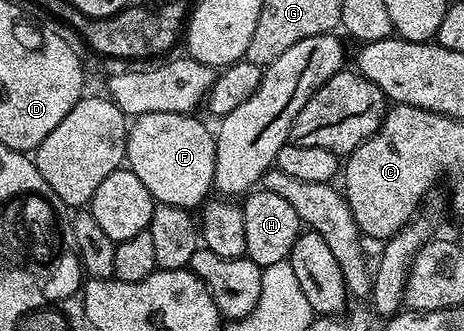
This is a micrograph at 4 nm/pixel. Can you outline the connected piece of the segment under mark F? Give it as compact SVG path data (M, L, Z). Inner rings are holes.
M184 112L144 114L129 125L126 134L126 159L131 172L148 186L148 194L159 204L171 204L191 210L197 209L211 195L214 188L214 167L216 166L215 133L210 132L197 120L197 115Z

